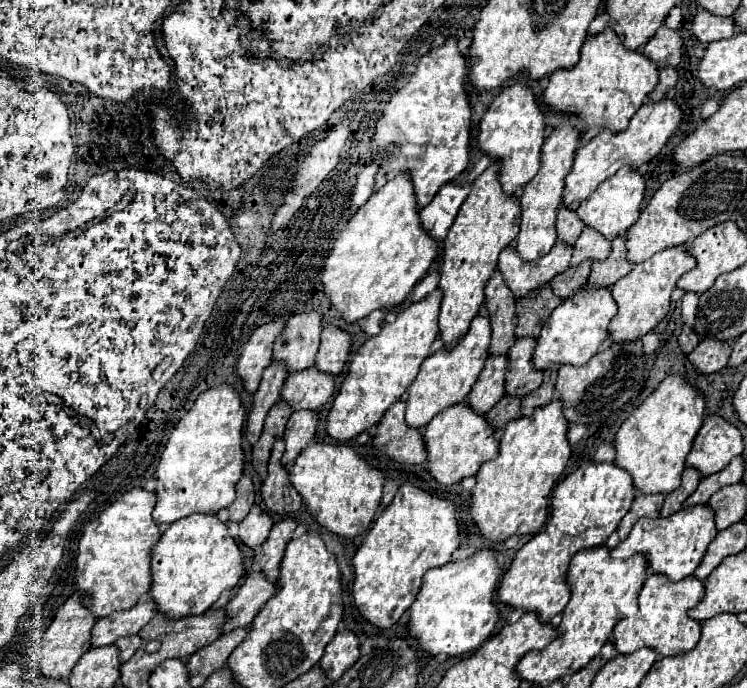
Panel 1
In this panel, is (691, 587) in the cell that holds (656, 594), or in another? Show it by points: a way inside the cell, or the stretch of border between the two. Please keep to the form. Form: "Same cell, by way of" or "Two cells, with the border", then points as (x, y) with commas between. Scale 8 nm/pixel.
Same cell, by way of (673, 588)

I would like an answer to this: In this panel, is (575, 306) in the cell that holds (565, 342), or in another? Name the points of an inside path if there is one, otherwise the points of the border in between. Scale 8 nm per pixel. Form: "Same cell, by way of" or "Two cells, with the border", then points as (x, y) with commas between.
Same cell, by way of (574, 326)

